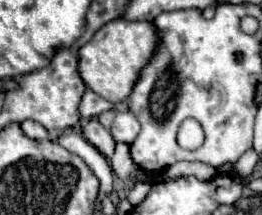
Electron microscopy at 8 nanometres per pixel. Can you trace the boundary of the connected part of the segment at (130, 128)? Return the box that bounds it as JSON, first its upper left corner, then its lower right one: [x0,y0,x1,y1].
[111,111,139,145]

